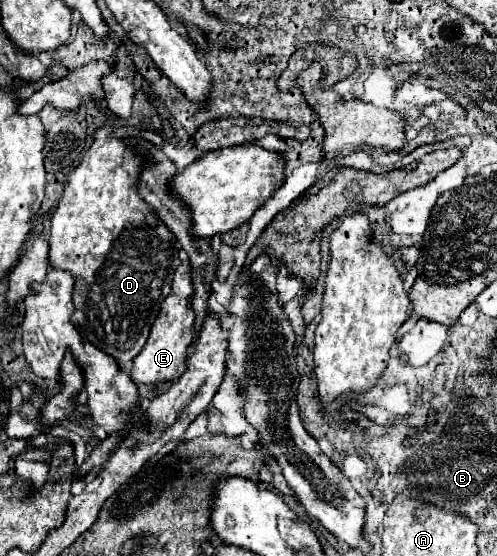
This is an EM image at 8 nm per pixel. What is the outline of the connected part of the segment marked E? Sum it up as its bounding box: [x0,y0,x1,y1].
[130,262,194,384]

